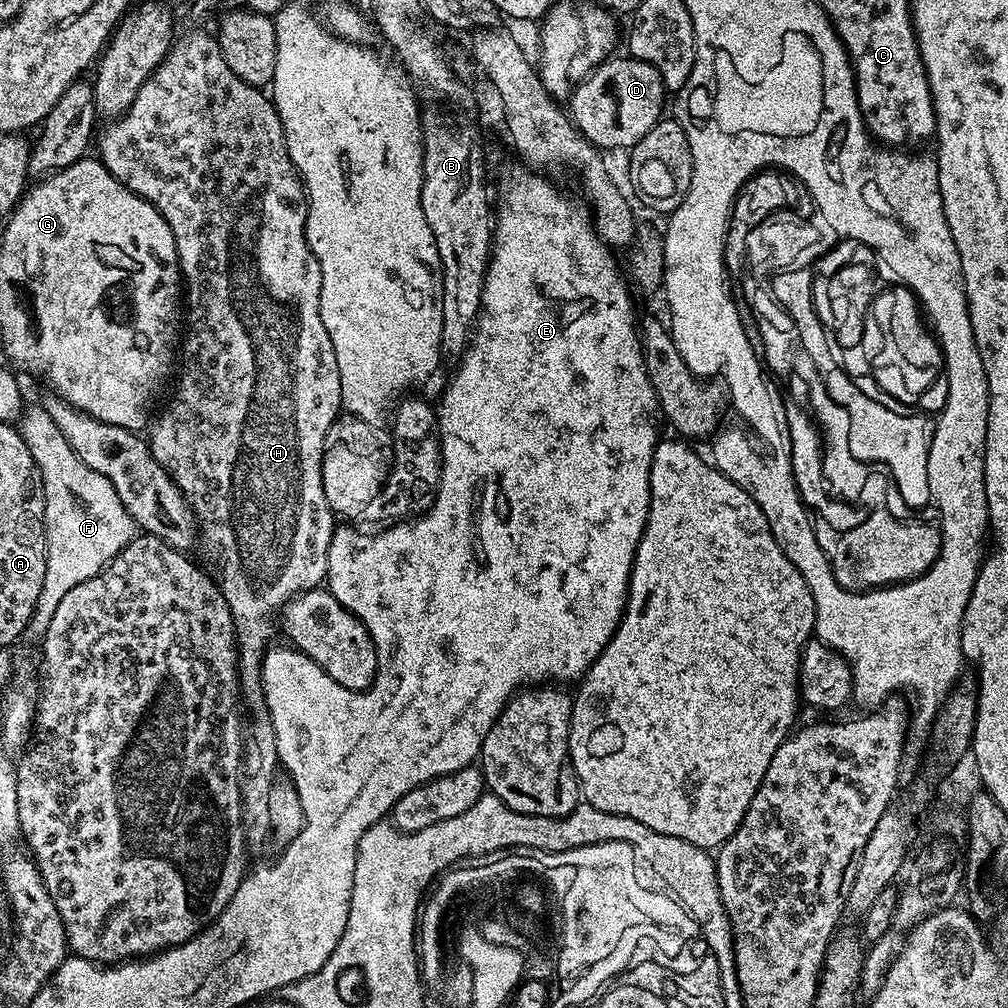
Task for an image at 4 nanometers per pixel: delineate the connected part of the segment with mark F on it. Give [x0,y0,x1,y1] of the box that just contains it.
[18,406,138,638]

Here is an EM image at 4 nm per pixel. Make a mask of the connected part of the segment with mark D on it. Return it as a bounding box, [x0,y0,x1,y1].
[566,54,666,150]

